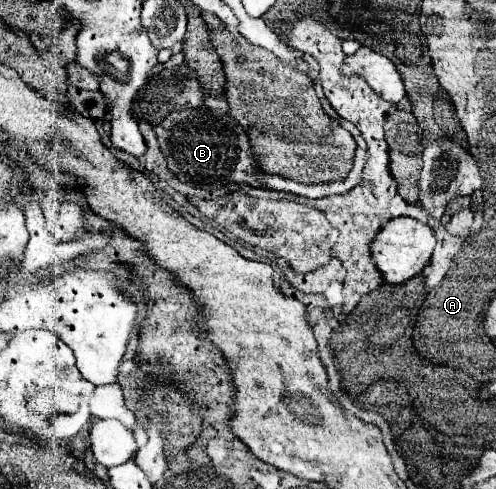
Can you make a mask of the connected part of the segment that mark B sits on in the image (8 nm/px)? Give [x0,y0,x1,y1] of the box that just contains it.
[154,108,352,198]

